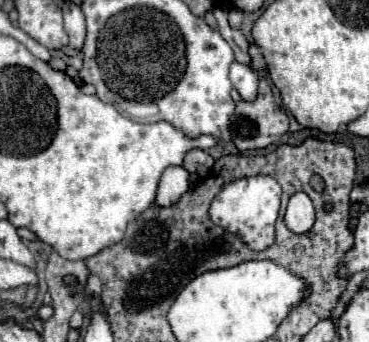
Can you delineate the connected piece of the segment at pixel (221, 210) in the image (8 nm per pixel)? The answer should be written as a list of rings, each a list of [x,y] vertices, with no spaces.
[[[255,175],[247,179],[237,179],[223,187],[223,191],[213,199],[209,217],[215,225],[221,225],[229,233],[237,235],[249,249],[261,251],[275,241],[275,221],[279,213],[281,187],[269,175]]]

